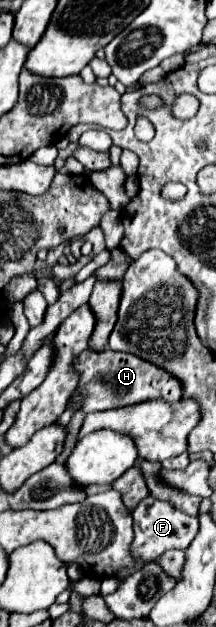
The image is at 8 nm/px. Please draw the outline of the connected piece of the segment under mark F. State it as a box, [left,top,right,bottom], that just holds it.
[131,496,199,562]

